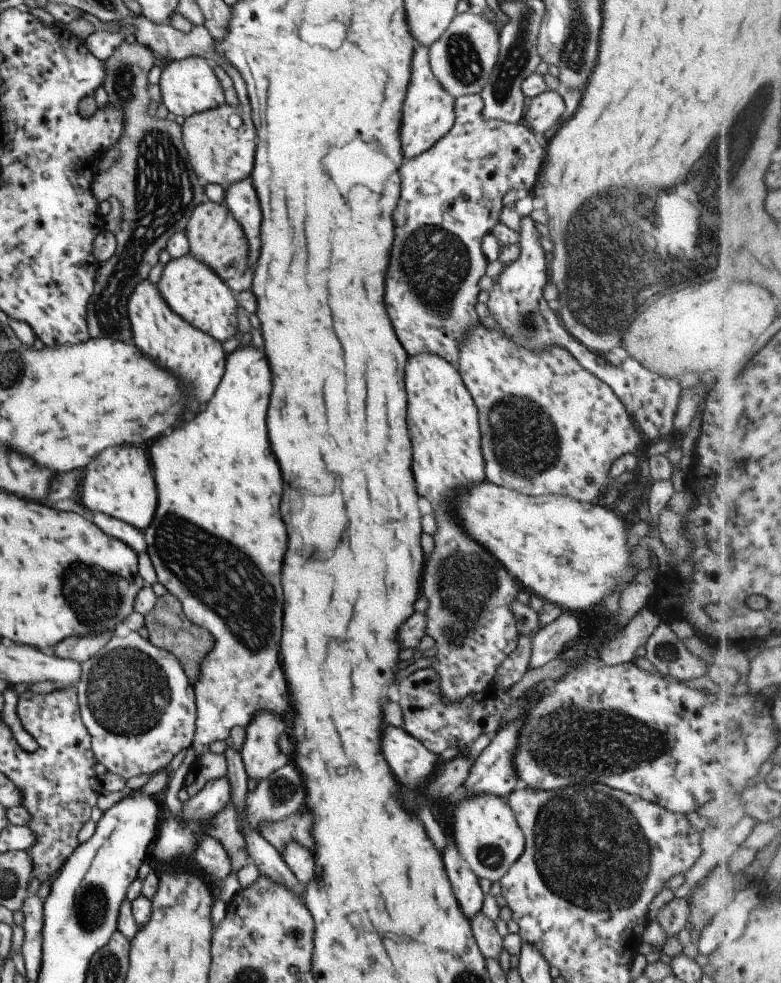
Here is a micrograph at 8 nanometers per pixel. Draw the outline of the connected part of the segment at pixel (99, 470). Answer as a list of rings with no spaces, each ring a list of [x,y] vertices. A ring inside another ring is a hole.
[[[123,445],[105,448],[87,462],[84,470],[81,480],[82,507],[92,513],[99,512],[117,518],[139,531],[147,529],[157,507],[157,498],[152,468],[149,468],[147,456],[141,448]]]

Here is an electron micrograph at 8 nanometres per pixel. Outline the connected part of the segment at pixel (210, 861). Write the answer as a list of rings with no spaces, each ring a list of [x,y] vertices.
[[[203,835],[197,840],[197,848],[193,852],[194,862],[199,870],[215,880],[223,880],[231,874],[231,864],[225,850],[217,840]]]

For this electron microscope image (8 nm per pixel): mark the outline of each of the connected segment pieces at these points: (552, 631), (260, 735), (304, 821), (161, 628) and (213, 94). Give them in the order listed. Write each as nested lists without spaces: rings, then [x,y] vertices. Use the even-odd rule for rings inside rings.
[[[561,612],[553,621],[540,628],[530,639],[531,654],[528,668],[543,666],[545,662],[553,660],[561,652],[561,647],[568,640],[575,640],[576,626],[579,620],[569,612]]]
[[[263,710],[253,714],[251,722],[244,728],[245,737],[238,751],[247,777],[259,782],[287,762],[279,752],[281,748],[277,738],[283,728],[283,722],[273,720],[269,714],[263,714]]]
[[[295,812],[279,822],[269,822],[259,826],[259,834],[279,853],[285,850],[289,842],[297,842],[303,848],[313,850],[315,840],[309,830],[313,824],[313,816],[309,812]]]
[[[168,593],[156,598],[155,606],[144,616],[144,626],[147,629],[148,641],[153,646],[173,654],[177,658],[177,662],[181,664],[187,680],[193,685],[199,676],[199,662],[213,648],[211,634],[205,628],[189,622],[183,614],[179,602]]]
[[[191,55],[182,59],[167,60],[160,64],[160,68],[158,80],[160,95],[162,103],[171,114],[186,119],[193,113],[205,112],[225,104],[221,85],[205,58]]]

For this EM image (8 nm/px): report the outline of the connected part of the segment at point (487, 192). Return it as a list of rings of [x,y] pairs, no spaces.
[[[479,94],[457,97],[453,102],[454,121],[449,132],[431,149],[403,160],[399,168],[399,200],[391,214],[393,244],[385,270],[383,304],[399,344],[409,356],[430,353],[457,365],[464,335],[478,322],[475,314],[477,283],[487,264],[480,243],[498,222],[503,195],[515,189],[519,195],[532,193],[541,170],[544,140],[520,122],[503,122],[483,116]]]

